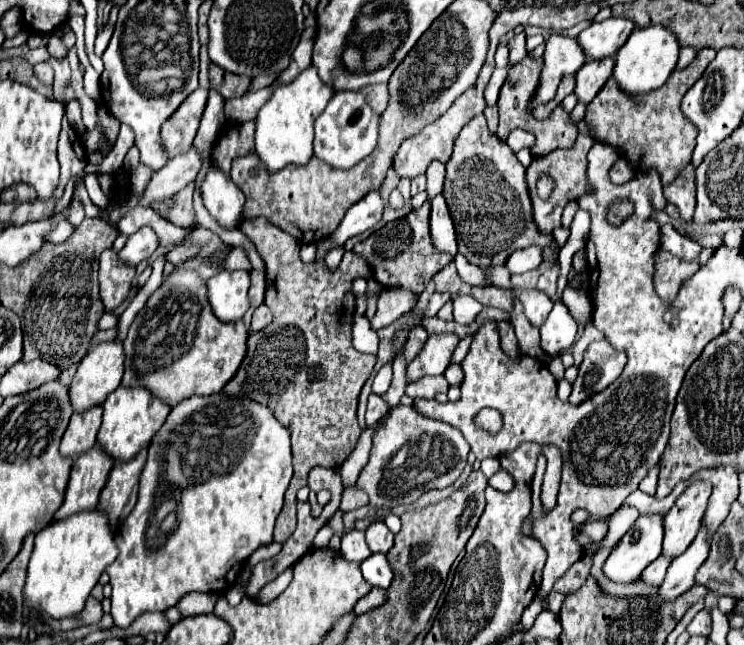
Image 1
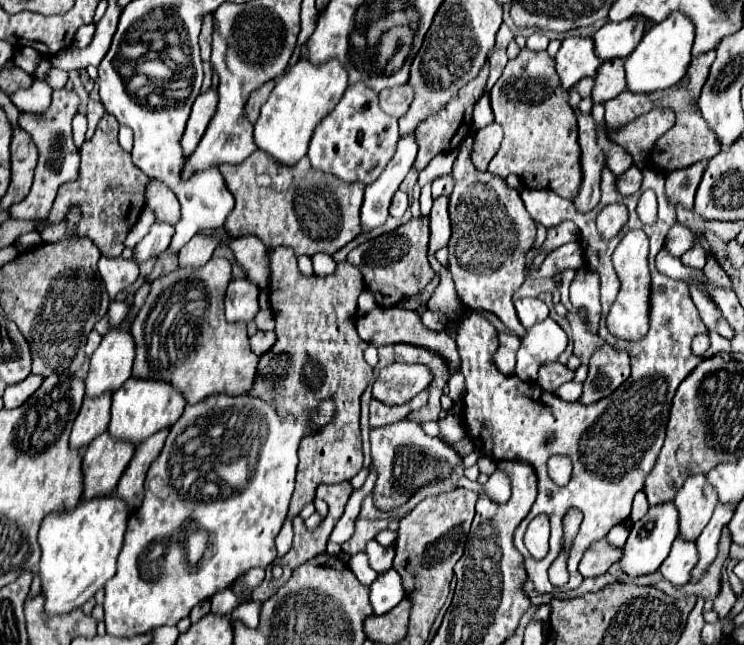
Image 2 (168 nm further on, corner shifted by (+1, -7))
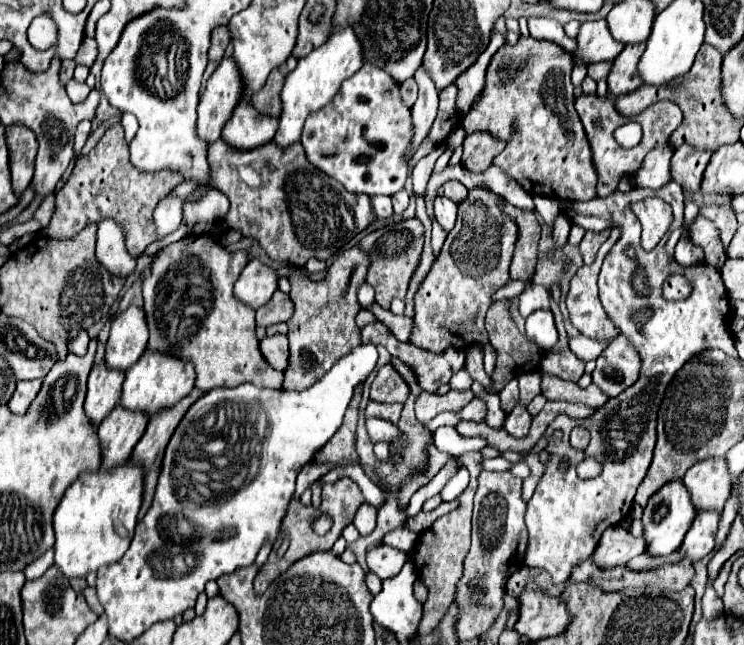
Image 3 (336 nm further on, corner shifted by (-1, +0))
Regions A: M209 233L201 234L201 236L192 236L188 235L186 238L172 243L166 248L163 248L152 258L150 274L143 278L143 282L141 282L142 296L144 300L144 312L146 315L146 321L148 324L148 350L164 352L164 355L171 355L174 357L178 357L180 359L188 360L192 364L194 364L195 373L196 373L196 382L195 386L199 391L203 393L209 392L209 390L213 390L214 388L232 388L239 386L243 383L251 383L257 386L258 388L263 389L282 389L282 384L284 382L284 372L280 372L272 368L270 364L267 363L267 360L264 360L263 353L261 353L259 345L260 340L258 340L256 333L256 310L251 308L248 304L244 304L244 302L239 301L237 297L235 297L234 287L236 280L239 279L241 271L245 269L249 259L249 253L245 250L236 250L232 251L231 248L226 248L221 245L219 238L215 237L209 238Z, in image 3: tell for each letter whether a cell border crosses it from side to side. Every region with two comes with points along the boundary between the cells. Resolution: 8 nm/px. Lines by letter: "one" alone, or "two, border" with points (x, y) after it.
A: one

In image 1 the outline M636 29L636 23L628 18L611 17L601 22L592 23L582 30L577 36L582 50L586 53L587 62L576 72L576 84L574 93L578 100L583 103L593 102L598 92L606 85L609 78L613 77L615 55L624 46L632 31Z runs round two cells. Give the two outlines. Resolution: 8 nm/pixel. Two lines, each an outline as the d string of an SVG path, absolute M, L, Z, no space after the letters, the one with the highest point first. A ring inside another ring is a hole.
M611 17L601 22L592 23L577 36L587 61L615 57L618 50L624 46L636 23L628 18Z
M615 57L600 60L590 60L576 72L574 93L583 103L593 102L598 92L606 85L609 78L613 77Z

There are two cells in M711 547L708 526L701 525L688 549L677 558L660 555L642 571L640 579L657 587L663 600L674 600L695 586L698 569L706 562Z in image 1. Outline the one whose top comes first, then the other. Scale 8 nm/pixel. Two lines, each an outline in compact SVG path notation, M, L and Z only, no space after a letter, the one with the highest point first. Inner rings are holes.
M701 525L688 549L672 559L657 593L663 600L674 600L695 586L698 569L706 562L711 547L708 526Z
M658 556L652 564L649 564L649 566L642 571L640 579L645 581L645 584L659 588L659 586L662 585L662 581L664 581L672 559L673 557L670 556Z

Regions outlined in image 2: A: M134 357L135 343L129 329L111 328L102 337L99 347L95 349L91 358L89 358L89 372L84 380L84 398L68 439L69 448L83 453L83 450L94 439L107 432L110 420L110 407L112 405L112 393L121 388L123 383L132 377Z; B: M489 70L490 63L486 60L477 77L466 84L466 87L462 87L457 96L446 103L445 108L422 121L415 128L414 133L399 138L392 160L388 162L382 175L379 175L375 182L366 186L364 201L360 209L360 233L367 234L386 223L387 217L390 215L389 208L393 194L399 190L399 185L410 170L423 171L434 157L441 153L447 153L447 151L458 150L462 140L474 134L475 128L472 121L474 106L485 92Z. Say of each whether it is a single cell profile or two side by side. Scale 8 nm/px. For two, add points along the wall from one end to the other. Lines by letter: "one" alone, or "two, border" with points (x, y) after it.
A: two, border (111, 393), (105, 392), (99, 396), (84, 398)
B: two, border (414, 133), (417, 151), (412, 162), (412, 169)

